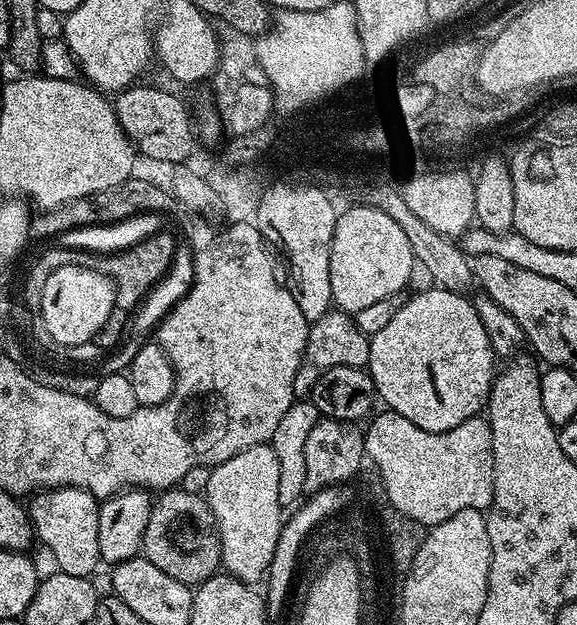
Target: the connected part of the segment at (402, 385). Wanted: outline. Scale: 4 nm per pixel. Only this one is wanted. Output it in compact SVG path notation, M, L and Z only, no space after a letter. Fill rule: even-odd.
M430 287L403 305L400 303L385 330L377 330L377 334L370 337L367 368L371 381L375 383L378 399L382 403L384 400L390 411L409 418L409 422L421 426L421 430L444 432L453 430L453 426L461 426L461 422L470 416L484 411L487 395L491 393L491 385L497 375L497 357L472 301L466 295L450 292L447 288Z

